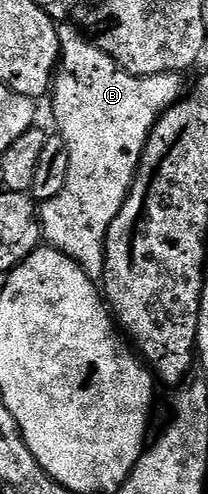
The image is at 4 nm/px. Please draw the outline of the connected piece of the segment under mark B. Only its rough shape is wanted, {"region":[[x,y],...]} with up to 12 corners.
{"region":[[59,27],[66,140],[43,241],[96,280],[104,241],[181,75],[126,72]]}

